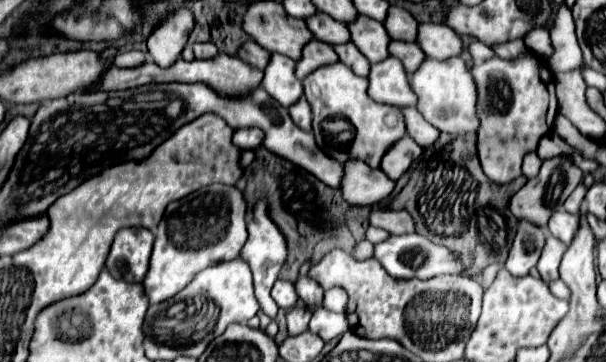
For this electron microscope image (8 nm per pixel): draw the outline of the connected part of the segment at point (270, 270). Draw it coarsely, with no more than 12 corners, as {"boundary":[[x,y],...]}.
{"boundary":[[258,195],[240,259],[254,273],[256,299],[272,319],[270,291],[288,241],[268,215],[268,195]]}

